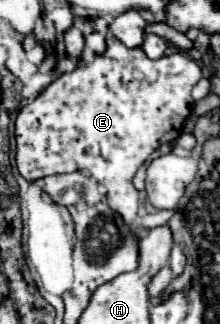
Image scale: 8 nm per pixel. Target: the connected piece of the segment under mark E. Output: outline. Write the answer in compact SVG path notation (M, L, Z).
M108 36L106 40L106 52L100 54L100 56L94 56L92 62L82 62L74 72L70 74L62 74L58 80L54 80L34 102L30 102L28 106L24 106L16 118L16 166L18 166L18 172L28 180L28 182L34 182L38 178L44 178L44 176L52 176L52 174L64 174L64 172L74 172L74 170L86 170L92 178L96 178L100 184L106 186L108 190L108 204L112 210L120 212L120 216L124 216L124 222L136 230L136 212L138 212L138 190L132 186L132 178L136 174L136 170L146 162L146 158L164 142L172 142L176 140L180 134L182 134L182 126L184 126L184 120L190 116L192 112L192 86L202 78L202 70L200 66L188 58L188 56L182 56L180 52L176 54L170 54L170 56L162 56L158 60L150 60L142 48L124 48L124 44L120 44L120 40L116 40L114 36Z

